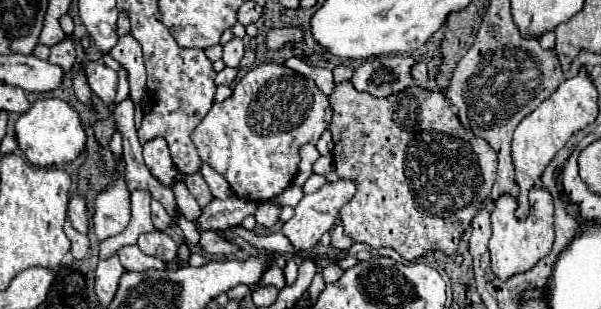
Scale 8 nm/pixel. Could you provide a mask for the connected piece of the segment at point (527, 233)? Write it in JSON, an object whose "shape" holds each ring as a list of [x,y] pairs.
{"shape":[[[534,187],[530,191],[530,215],[528,219],[520,221],[514,215],[516,211],[516,197],[510,193],[504,193],[498,197],[496,207],[492,211],[492,239],[490,239],[490,255],[492,255],[492,271],[502,281],[532,269],[542,257],[546,257],[552,251],[554,243],[554,229],[552,229],[552,215],[554,215],[554,203],[552,195],[544,187]]]}

